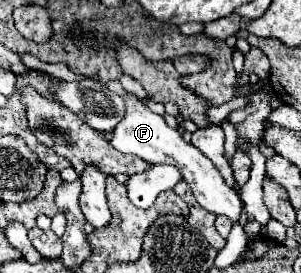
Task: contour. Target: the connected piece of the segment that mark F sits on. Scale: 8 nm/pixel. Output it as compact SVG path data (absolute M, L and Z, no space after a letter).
M114 81L114 83L108 83L106 85L112 93L118 93L124 101L126 101L126 115L124 119L118 123L118 127L114 129L114 135L110 139L110 143L122 151L122 153L132 153L132 155L138 155L140 159L152 163L152 165L158 165L158 163L168 163L168 165L174 165L180 169L180 175L182 179L192 187L192 193L196 197L196 201L200 203L200 207L204 207L206 211L210 213L220 213L220 215L226 215L230 217L232 221L238 221L242 217L242 203L240 203L240 197L236 195L236 191L232 187L228 187L220 175L220 171L216 169L216 165L204 157L192 143L186 143L182 139L182 135L168 127L166 121L152 113L138 97L130 95L124 91L124 87L120 85L120 81Z

